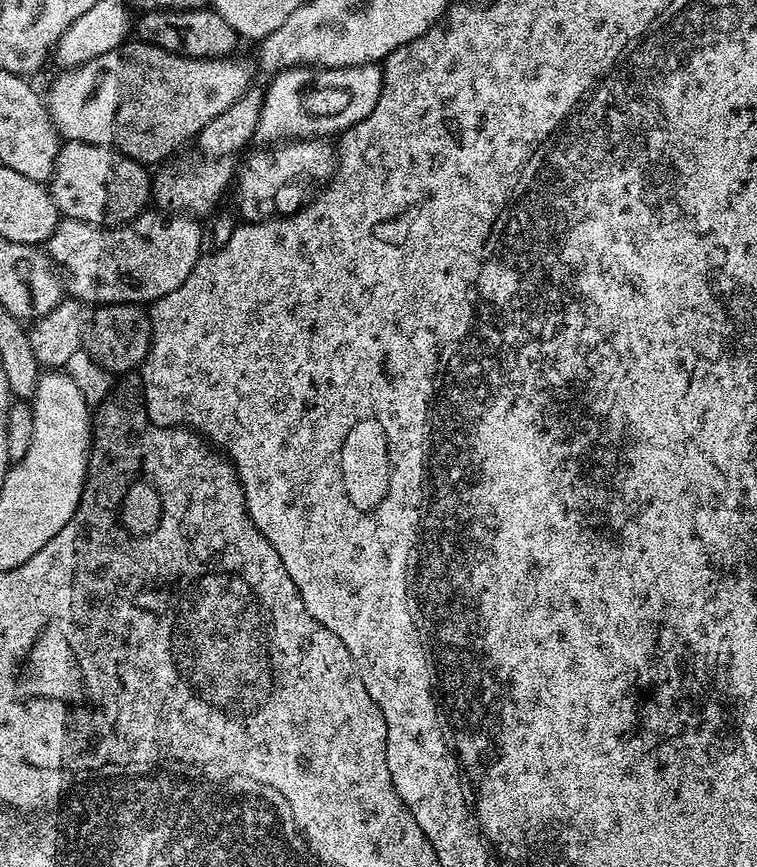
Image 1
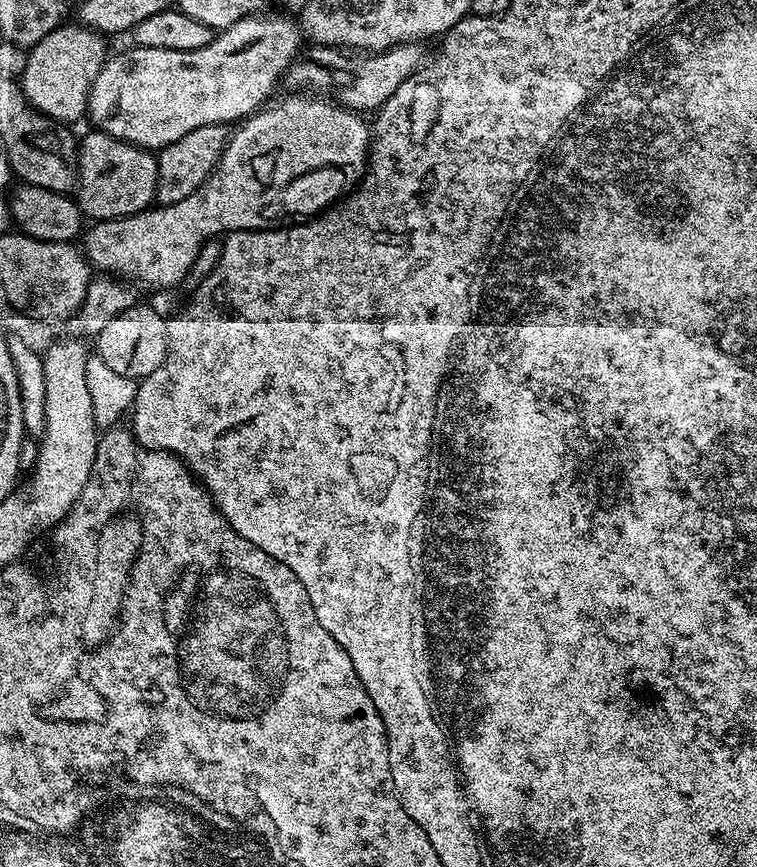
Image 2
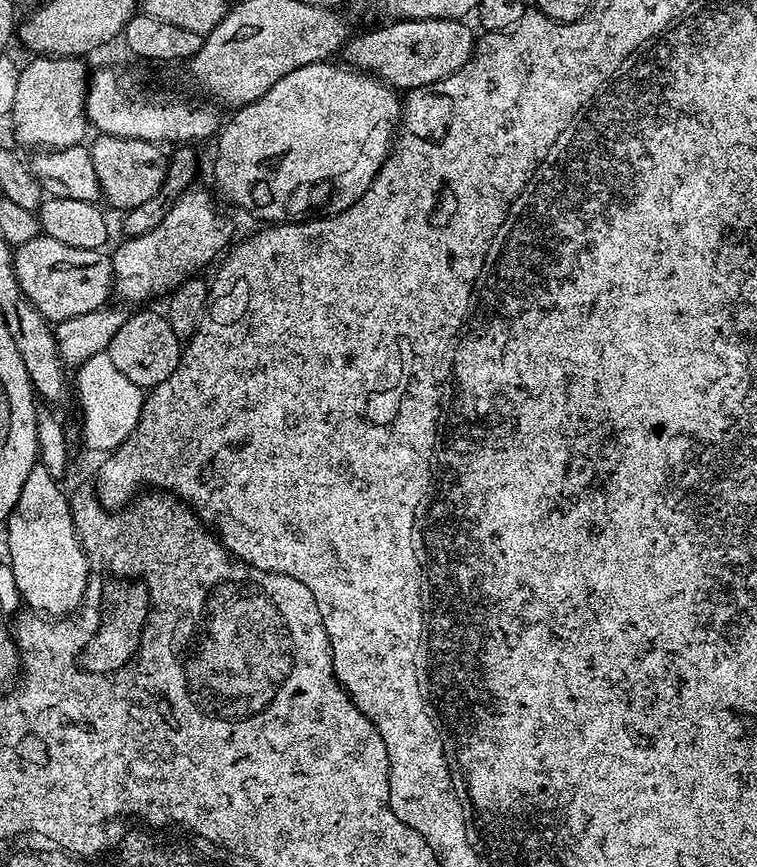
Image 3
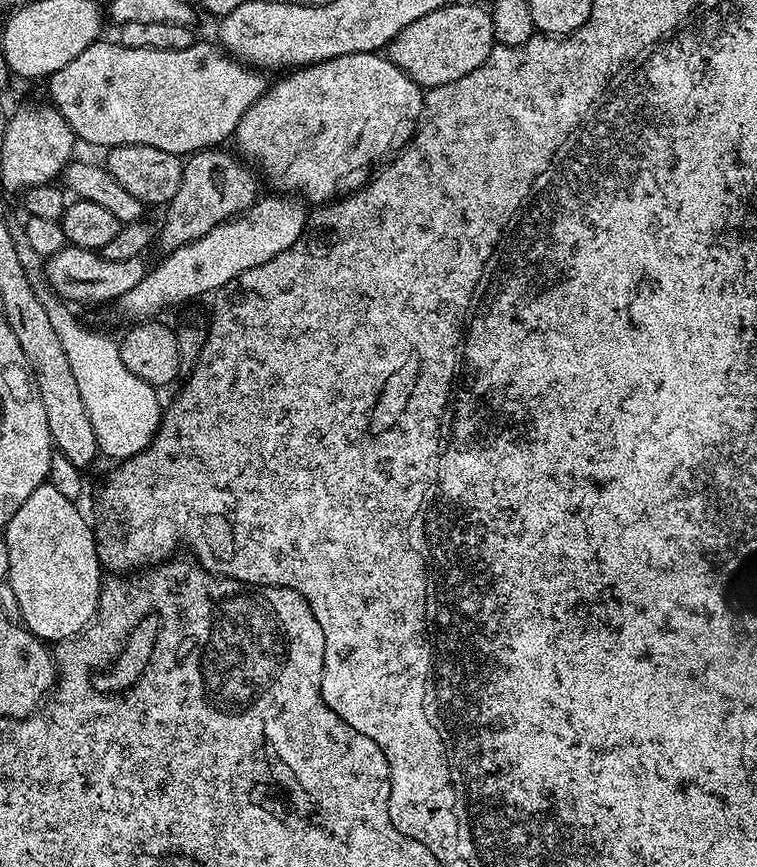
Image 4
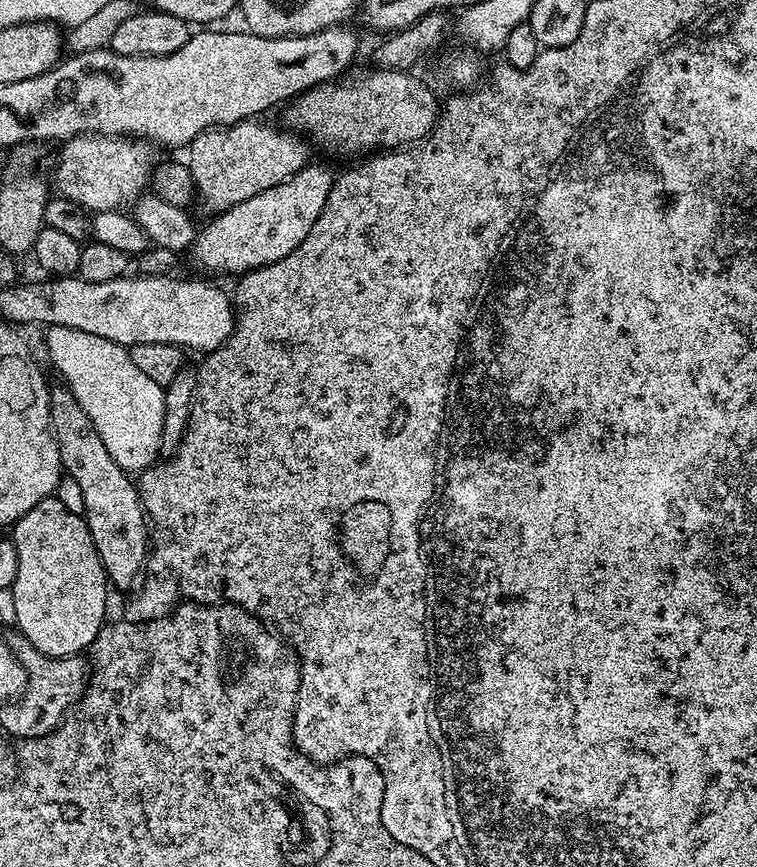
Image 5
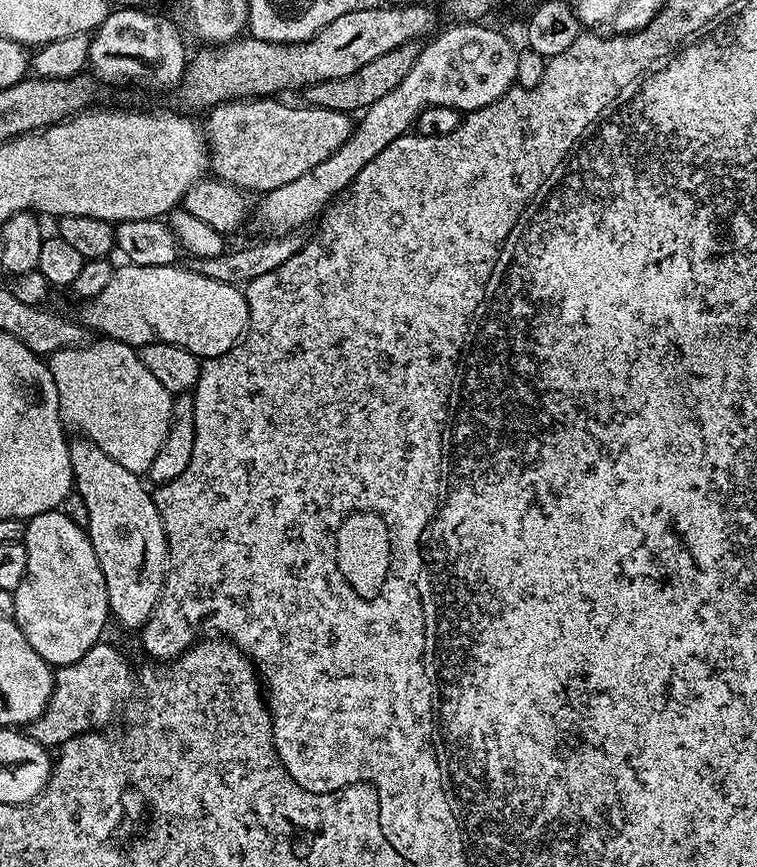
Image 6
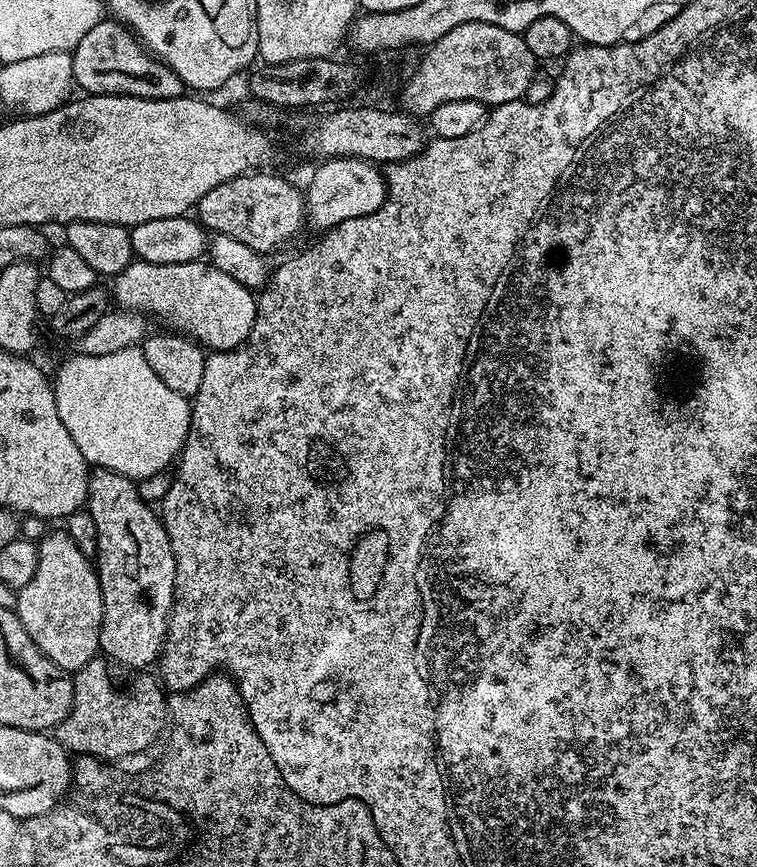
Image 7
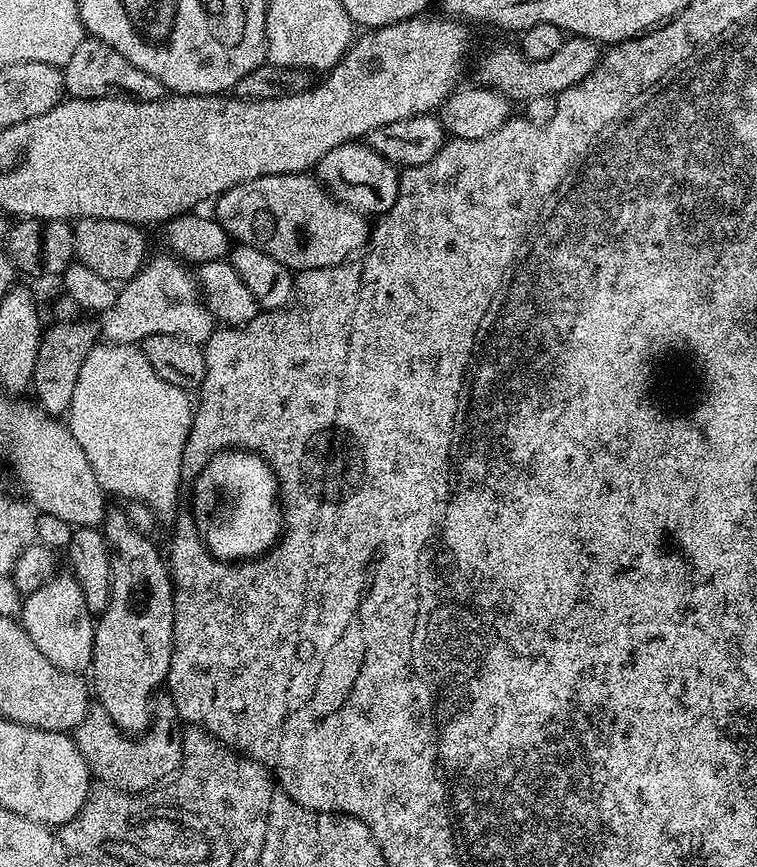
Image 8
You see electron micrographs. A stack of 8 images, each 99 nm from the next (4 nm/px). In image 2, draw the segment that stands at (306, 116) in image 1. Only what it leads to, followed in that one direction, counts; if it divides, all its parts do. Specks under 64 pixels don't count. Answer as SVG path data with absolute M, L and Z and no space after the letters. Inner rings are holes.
M413 42L387 48L384 52L349 54L345 49L320 46L315 49L318 62L304 59L295 61L285 72L284 84L294 92L338 86L339 103L354 112L372 114L388 101L390 94L394 94L402 82L406 82L406 78L410 78L410 74L417 72L425 63L426 55L420 48L423 47Z

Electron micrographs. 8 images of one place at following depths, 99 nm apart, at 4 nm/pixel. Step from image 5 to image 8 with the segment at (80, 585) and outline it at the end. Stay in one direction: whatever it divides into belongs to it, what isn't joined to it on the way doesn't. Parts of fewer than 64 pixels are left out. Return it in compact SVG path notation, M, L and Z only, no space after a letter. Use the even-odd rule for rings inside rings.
M57 573L38 590L29 593L21 605L20 623L42 654L59 669L78 674L91 667L94 616L86 606L81 587L71 573Z

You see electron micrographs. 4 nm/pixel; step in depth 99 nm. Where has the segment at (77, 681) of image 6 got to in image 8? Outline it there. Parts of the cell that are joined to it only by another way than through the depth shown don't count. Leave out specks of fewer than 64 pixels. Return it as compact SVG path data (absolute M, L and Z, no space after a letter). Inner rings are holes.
M167 691L156 693L151 705L152 723L147 732L133 738L116 725L99 706L89 707L86 718L74 730L74 739L82 758L86 758L93 777L105 788L117 788L119 792L147 792L180 771L184 757L185 725L180 719Z

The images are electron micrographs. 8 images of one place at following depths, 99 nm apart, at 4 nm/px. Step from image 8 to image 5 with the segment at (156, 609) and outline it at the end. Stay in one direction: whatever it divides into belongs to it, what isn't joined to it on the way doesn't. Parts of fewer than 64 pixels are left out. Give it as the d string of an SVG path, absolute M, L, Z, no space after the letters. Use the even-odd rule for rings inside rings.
M67 386L59 387L50 391L50 422L52 436L58 446L60 467L82 489L86 501L83 517L88 523L107 579L120 588L127 584L135 585L145 571L150 551L150 521L144 515L144 505L140 503L140 489L133 477L124 472L114 458L110 458L110 450L106 450L86 410L78 406L78 398L74 398Z

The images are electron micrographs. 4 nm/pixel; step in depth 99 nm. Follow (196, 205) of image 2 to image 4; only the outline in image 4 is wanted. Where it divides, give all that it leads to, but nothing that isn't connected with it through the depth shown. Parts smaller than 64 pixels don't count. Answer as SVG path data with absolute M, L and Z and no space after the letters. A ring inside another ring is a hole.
M380 52L342 54L281 76L284 77L269 86L262 98L242 114L242 122L238 122L234 133L235 151L258 170L263 183L265 180L272 187L269 189L295 194L309 205L323 206L363 188L373 173L395 156L420 127L425 89Z

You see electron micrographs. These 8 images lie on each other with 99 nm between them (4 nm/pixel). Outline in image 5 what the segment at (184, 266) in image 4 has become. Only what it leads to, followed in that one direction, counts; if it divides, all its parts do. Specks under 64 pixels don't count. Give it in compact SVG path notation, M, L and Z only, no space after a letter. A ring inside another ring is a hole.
M309 162L298 174L294 174L286 182L278 186L270 186L270 190L262 190L262 194L254 194L254 198L246 198L246 202L238 202L238 206L230 206L230 210L217 212L211 217L208 225L201 227L196 233L196 240L190 249L193 256L208 272L229 272L232 278L246 272L253 272L267 264L278 262L290 254L310 234L310 226L318 222L318 214L326 206L326 198L330 198L334 172L324 164Z

